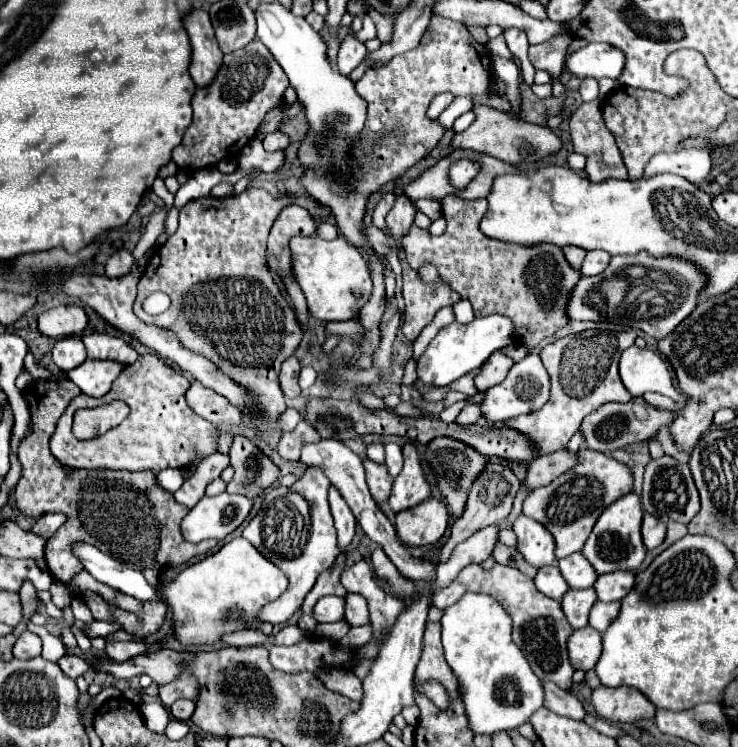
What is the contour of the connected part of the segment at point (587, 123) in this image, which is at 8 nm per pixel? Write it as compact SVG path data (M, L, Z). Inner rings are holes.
M591 101L591 103L583 103L581 107L577 107L569 119L569 129L571 129L575 153L583 153L587 157L585 171L587 171L589 181L599 183L605 179L627 179L629 177L627 167L617 149L615 137L609 133L609 129L605 127L605 121L601 117L601 101Z

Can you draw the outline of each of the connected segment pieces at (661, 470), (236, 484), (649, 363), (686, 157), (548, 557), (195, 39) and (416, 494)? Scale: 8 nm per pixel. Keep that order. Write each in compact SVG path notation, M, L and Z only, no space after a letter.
M663 455L659 459L651 459L645 467L641 507L645 513L659 517L661 521L673 519L679 523L689 523L699 511L699 493L697 493L697 487L693 483L689 465L677 461L669 455Z
M235 435L229 457L235 475L227 483L227 493L241 493L249 499L255 499L279 477L279 469L275 467L275 463L243 435Z
M637 345L625 349L619 361L619 373L623 385L631 395L643 395L653 391L659 395L667 395L673 401L681 399L671 383L667 365L651 349L639 349Z
M675 151L675 153L657 153L643 169L643 179L655 177L659 173L675 173L685 177L691 183L703 181L711 171L711 157L703 151Z
M519 515L517 521L513 523L513 531L519 541L517 549L531 565L543 567L555 561L553 535L539 521L533 521L527 515Z
M191 9L185 17L183 17L183 27L191 39L191 65L189 65L189 73L195 81L195 85L209 85L223 61L223 53L217 45L211 21L209 21L209 13L205 9Z
M405 443L403 445L403 457L405 457L403 471L393 481L391 497L389 497L389 505L395 513L411 509L411 507L423 503L425 499L431 497L431 487L425 479L417 447L411 443Z

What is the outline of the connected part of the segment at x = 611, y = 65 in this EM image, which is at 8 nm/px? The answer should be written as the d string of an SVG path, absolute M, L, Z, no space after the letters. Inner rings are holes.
M589 43L567 59L567 71L577 77L619 79L625 65L625 53L607 43Z

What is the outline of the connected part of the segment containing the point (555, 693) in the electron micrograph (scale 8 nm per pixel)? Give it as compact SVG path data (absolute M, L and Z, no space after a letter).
M551 681L543 683L543 687L545 687L543 691L545 691L545 707L547 709L551 709L551 711L555 711L559 715L577 719L577 721L581 721L585 717L585 709L583 709L581 701L573 693L559 689Z

